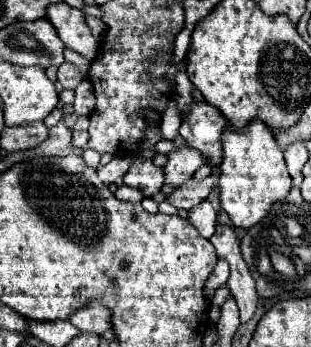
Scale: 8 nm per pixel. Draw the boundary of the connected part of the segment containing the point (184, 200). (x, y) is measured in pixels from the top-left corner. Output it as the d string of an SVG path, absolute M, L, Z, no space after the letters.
M210 175L206 177L204 181L188 181L184 185L180 185L174 193L170 193L170 203L176 207L176 209L186 209L190 211L192 207L196 207L200 201L208 199L210 191L216 187L216 175Z

